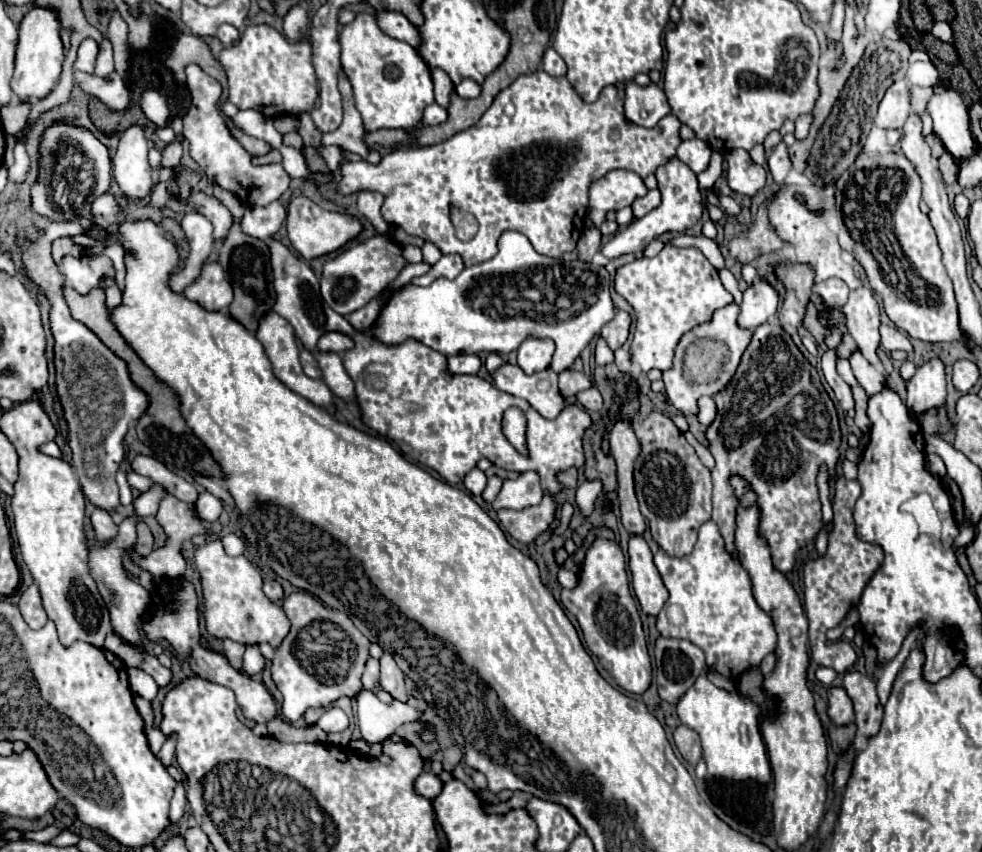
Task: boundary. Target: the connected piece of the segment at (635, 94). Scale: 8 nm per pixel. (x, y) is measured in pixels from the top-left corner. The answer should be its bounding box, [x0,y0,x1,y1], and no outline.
[624,82,670,128]

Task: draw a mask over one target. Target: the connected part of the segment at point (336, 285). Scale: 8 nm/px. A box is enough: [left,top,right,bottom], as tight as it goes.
[320,236,408,316]

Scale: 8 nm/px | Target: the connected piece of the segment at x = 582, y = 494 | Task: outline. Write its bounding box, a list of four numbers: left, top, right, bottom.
[576,480,602,516]

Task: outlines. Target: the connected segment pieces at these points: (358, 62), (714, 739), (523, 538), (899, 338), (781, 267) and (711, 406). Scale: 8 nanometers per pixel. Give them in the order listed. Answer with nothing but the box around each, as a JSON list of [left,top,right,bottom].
[[340,14,434,130],[678,676,770,782],[498,494,556,544],[880,326,912,352],[774,262,817,366],[696,398,716,426]]

